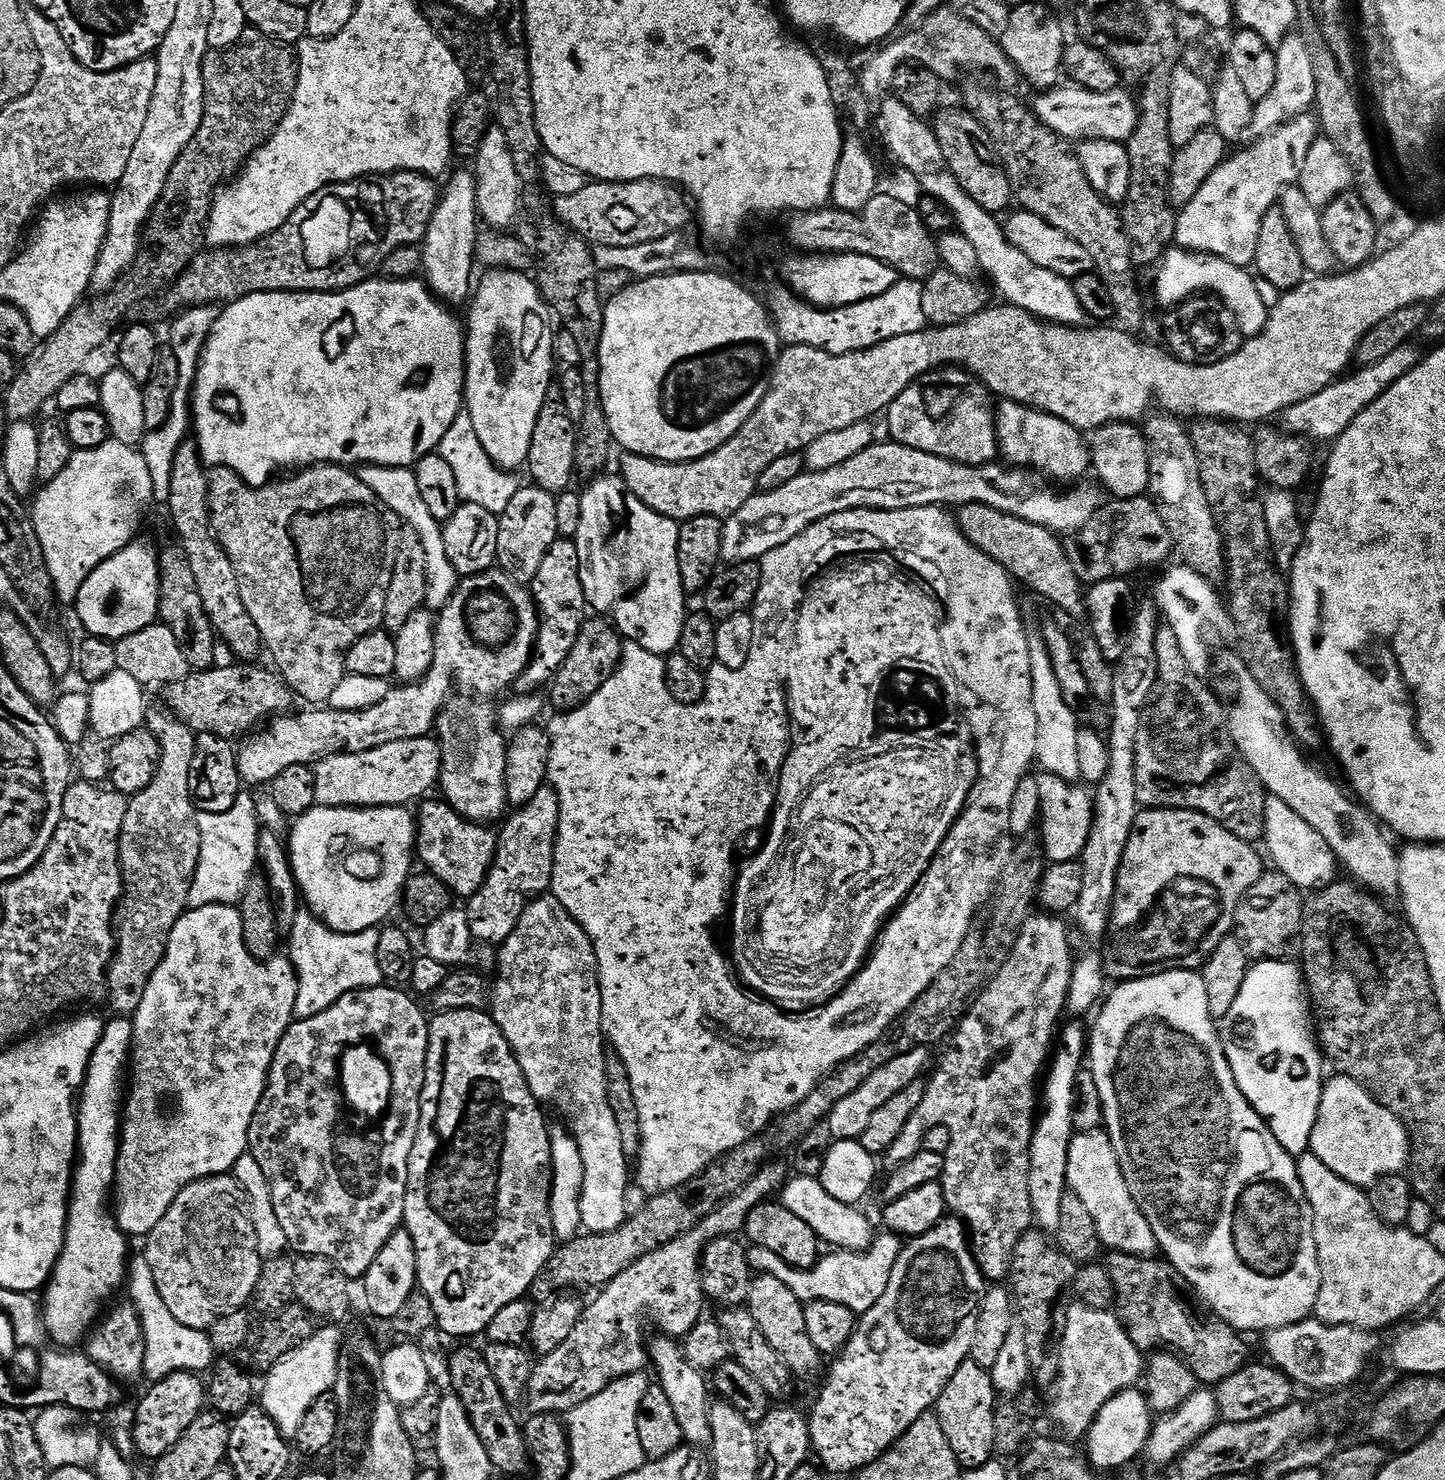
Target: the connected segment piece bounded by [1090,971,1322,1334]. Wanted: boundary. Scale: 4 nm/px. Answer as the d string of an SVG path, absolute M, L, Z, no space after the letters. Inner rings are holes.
M1177 971L1146 976L1142 980L1125 980L1113 992L1111 989L1110 1000L1111 996L1112 1004L1103 1005L1104 1016L1097 1018L1096 1029L1091 1029L1090 1032L1090 1071L1098 1082L1098 1094L1102 1094L1104 1124L1110 1126L1115 1120L1120 1120L1124 1127L1122 1152L1130 1169L1130 1183L1139 1199L1150 1209L1151 1215L1164 1223L1164 1232L1162 1228L1158 1240L1162 1248L1168 1251L1165 1252L1167 1259L1180 1269L1191 1284L1196 1285L1196 1295L1201 1296L1231 1328L1241 1334L1267 1334L1273 1328L1290 1326L1309 1319L1316 1311L1322 1286L1320 1247L1316 1241L1316 1215L1300 1181L1296 1160L1280 1145L1278 1138L1268 1127L1268 1121L1252 1109L1252 1104L1242 1094L1234 1078L1234 1070L1230 1066L1228 1055L1224 1053L1224 1037L1210 1010L1210 998L1206 996L1203 975L1199 971Z

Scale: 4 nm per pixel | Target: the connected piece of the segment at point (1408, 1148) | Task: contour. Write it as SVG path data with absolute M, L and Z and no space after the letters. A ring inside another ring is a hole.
M1336 1074L1324 1085L1316 1125L1312 1131L1312 1151L1334 1174L1365 1190L1385 1176L1398 1176L1413 1158L1414 1140L1403 1120L1380 1103L1369 1089L1353 1076Z

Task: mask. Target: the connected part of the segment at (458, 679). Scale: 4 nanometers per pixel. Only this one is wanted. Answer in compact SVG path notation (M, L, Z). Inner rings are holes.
M489 570L461 579L456 592L448 599L448 605L435 617L434 627L434 662L420 681L393 687L378 706L370 706L361 712L320 706L301 716L277 715L261 736L253 735L253 740L244 749L239 749L241 781L245 785L268 786L282 770L286 770L286 766L315 766L332 755L362 754L386 743L427 737L449 703L455 684L465 688L468 691L465 693L480 698L493 698L515 685L532 660L540 614L525 585L505 572Z

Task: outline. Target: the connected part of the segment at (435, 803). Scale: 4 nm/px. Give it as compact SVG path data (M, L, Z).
M425 799L419 805L418 823L416 826L416 852L418 860L424 863L427 871L434 873L451 890L453 897L471 898L486 882L488 871L496 857L495 831L491 832L489 825L484 822L467 820L460 816L443 799Z

